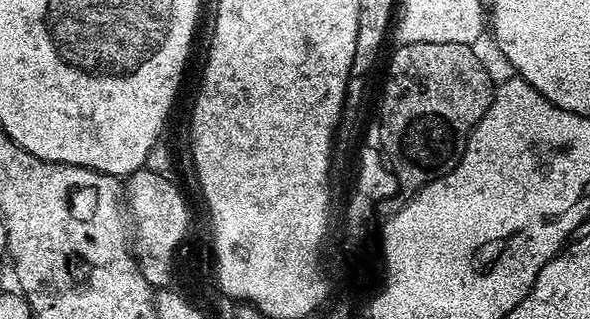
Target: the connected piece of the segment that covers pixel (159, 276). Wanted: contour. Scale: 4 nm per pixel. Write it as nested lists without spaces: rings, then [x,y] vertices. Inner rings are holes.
[[[149,169],[136,170],[125,182],[125,206],[129,211],[129,222],[133,227],[133,253],[139,262],[145,280],[153,288],[170,287],[171,265],[175,253],[187,234],[191,214],[187,211],[184,191],[170,182],[166,174]]]

